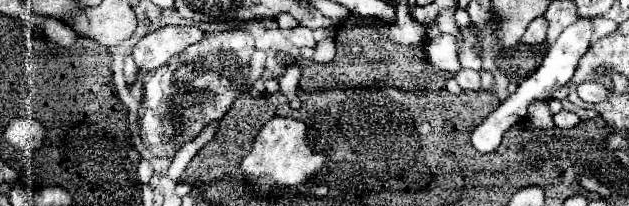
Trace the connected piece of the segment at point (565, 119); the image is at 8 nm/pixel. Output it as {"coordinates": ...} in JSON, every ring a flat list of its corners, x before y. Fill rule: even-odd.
{"coordinates":[[561,110,553,116,553,122,557,128,573,128,579,124,579,118,577,118,577,114,573,114,569,110]]}

